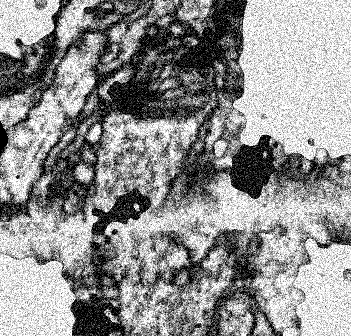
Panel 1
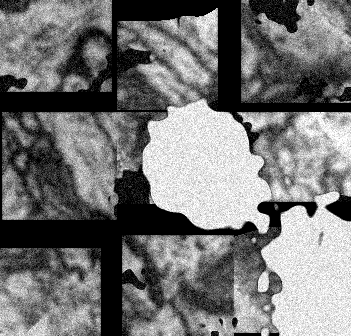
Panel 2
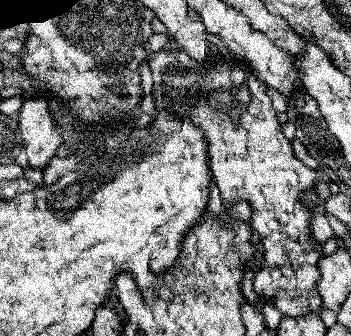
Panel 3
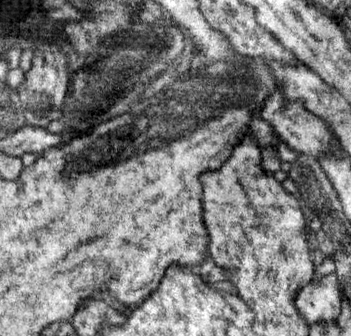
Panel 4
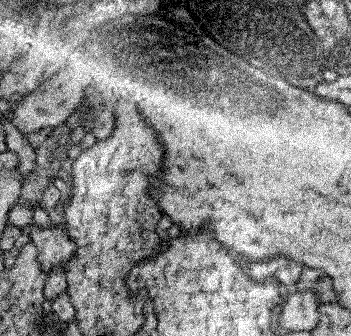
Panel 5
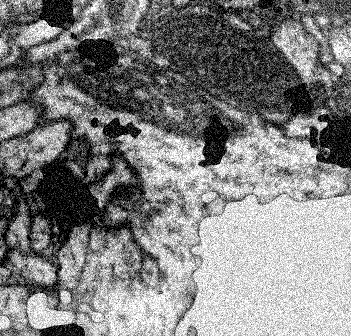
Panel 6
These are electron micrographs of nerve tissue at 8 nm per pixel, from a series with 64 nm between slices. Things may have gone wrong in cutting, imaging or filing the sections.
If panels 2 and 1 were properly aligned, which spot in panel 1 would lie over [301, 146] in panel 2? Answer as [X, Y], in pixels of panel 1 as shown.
[133, 266]

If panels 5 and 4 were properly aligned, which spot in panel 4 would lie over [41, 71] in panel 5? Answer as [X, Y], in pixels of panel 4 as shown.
[326, 114]

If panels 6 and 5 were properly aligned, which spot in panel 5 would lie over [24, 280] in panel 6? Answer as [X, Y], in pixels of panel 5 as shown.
[36, 241]

